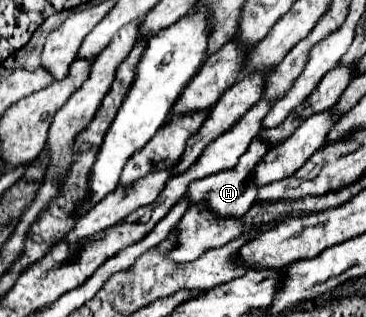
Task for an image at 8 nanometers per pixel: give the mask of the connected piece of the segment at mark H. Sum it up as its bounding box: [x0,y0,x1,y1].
[188,137,272,217]

